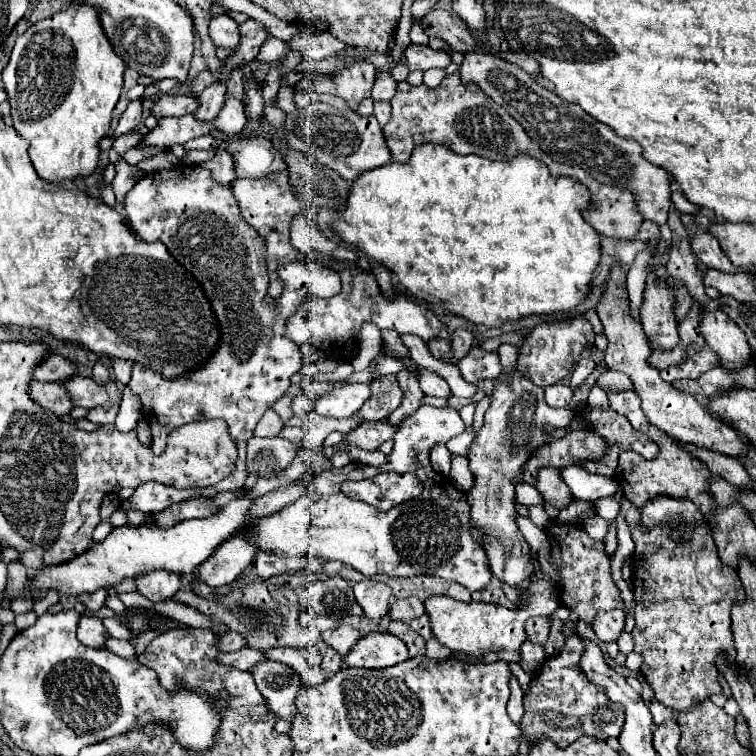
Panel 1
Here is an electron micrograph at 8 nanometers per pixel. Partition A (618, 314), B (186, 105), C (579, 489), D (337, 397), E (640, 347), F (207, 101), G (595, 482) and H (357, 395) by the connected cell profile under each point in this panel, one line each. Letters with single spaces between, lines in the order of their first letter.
A E
B
C G
D H
F

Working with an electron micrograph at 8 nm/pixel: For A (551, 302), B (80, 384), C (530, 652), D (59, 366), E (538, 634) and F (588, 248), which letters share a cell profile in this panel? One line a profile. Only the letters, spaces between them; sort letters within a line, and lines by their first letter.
A F
B
C
D
E

